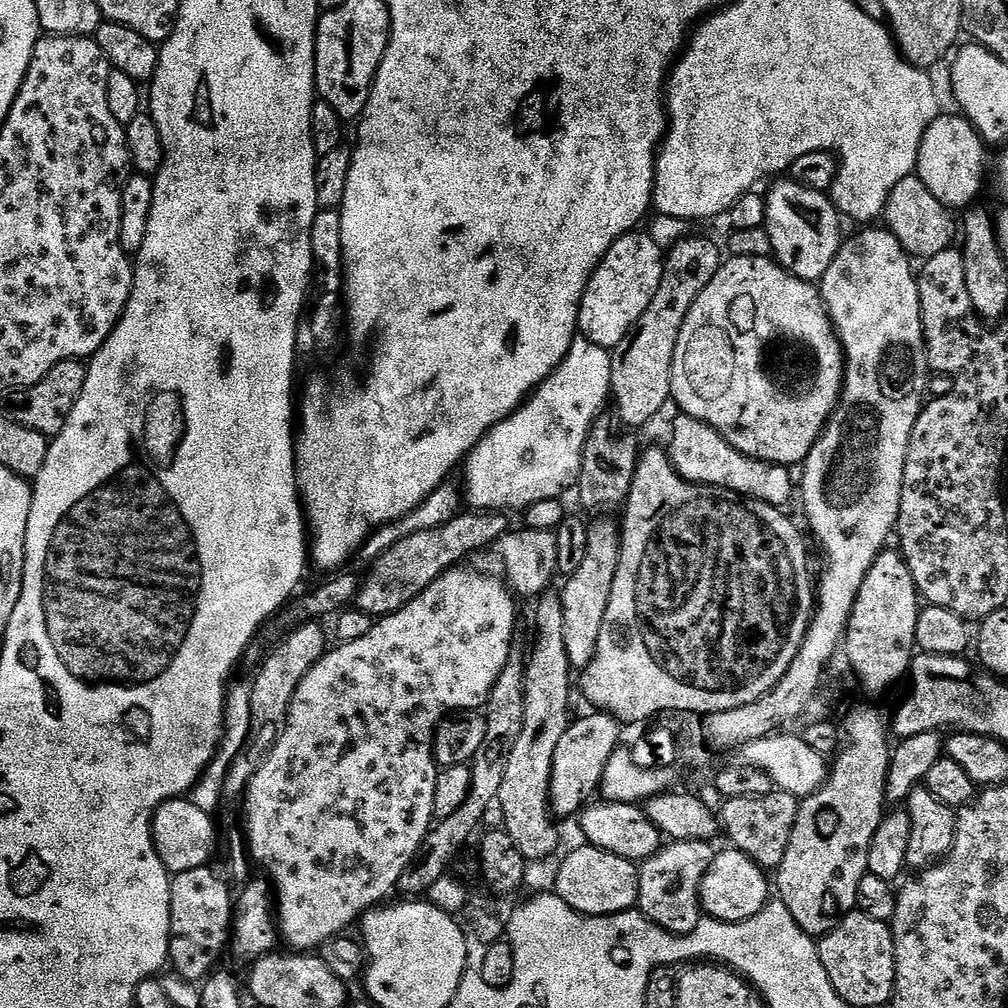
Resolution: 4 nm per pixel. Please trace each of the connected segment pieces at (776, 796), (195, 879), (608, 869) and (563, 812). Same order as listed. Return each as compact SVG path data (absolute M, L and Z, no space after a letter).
M773 790L761 796L730 796L723 803L718 808L718 819L723 835L728 835L727 843L749 856L759 868L779 868L782 858L786 858L786 846L790 846L800 800L789 792Z
M205 866L195 868L194 870L186 870L185 872L177 872L172 876L172 885L170 886L170 938L168 939L168 959L170 968L173 968L175 975L185 982L200 982L205 979L217 967L216 959L220 956L220 951L226 948L230 940L230 929L232 926L232 917L234 915L234 892L228 889L228 884L216 872L211 872L211 867Z
M591 846L583 847L574 849L561 862L554 885L556 895L582 916L613 916L635 909L640 898L637 865L613 852Z
M592 710L589 713L589 716L584 716L581 720L573 719L569 723L566 734L562 734L562 738L558 741L558 750L554 750L550 803L552 815L556 818L572 815L575 817L584 811L589 801L597 795L600 779L606 770L606 762L610 762L610 754L614 754L614 750L622 744L621 721L599 710Z

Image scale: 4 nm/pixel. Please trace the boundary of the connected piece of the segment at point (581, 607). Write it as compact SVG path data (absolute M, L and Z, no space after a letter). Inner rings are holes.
M596 520L588 524L586 559L572 576L563 581L560 601L566 624L566 654L573 669L582 670L594 658L598 646L598 634L602 630L602 618L606 618L606 606L610 602L610 590L614 586L614 574L620 561L621 525L612 520Z

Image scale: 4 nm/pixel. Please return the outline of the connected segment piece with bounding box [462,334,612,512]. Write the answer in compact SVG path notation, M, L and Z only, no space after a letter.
M578 334L561 363L533 389L520 407L496 423L468 453L464 462L464 494L462 490L462 498L467 502L465 505L475 511L522 512L540 501L563 497L564 491L577 485L583 452L593 429L592 422L604 402L609 401L611 389L611 351Z

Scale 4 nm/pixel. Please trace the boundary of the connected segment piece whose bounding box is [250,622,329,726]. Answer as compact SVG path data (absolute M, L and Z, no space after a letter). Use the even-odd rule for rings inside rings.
M304 622L299 625L264 661L256 672L256 681L250 684L251 719L258 725L283 725L288 719L288 704L296 692L302 678L308 673L312 665L324 657L329 647L328 640L319 623Z

